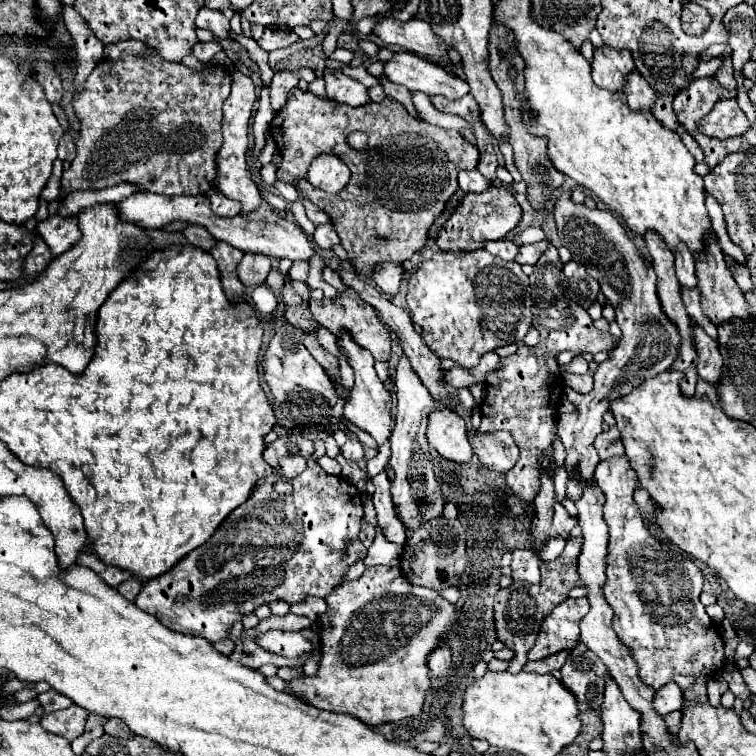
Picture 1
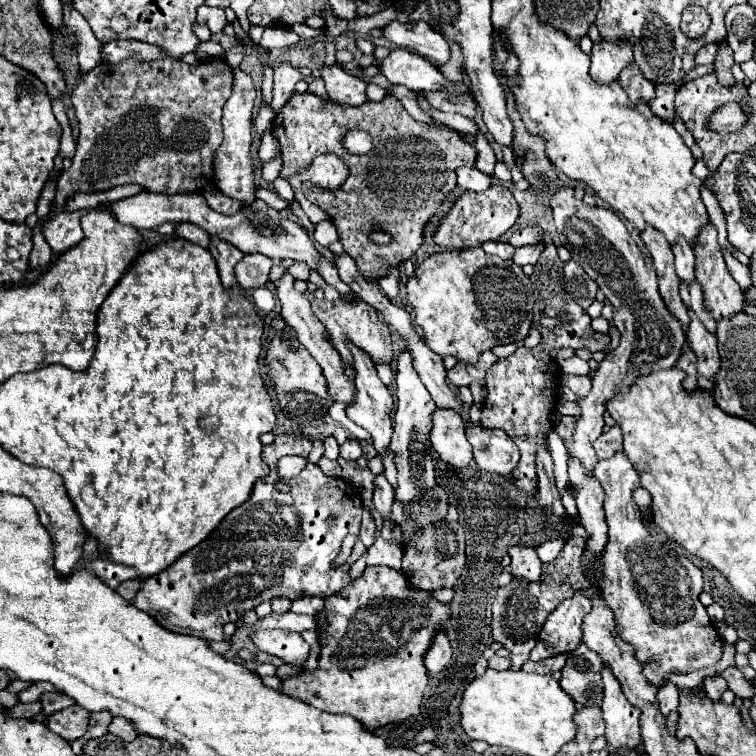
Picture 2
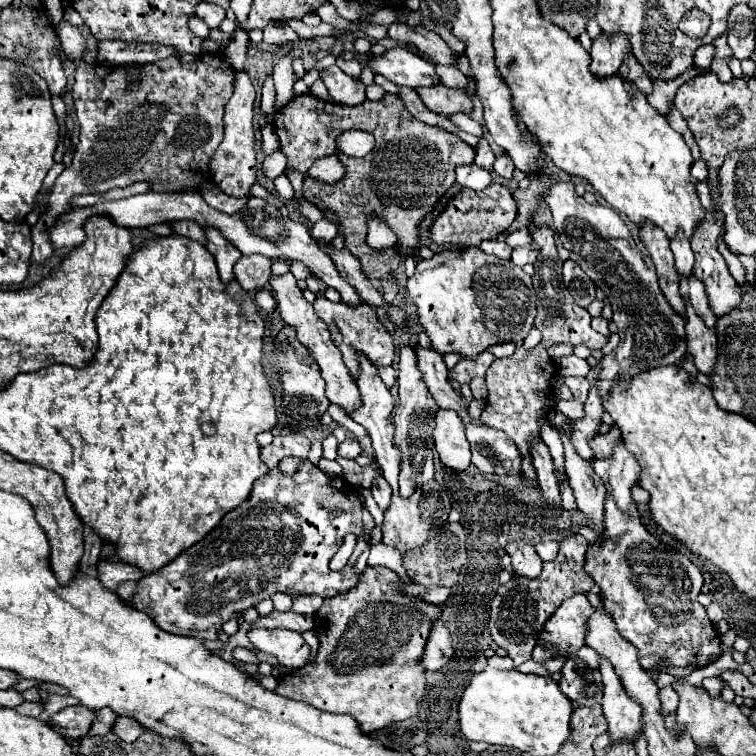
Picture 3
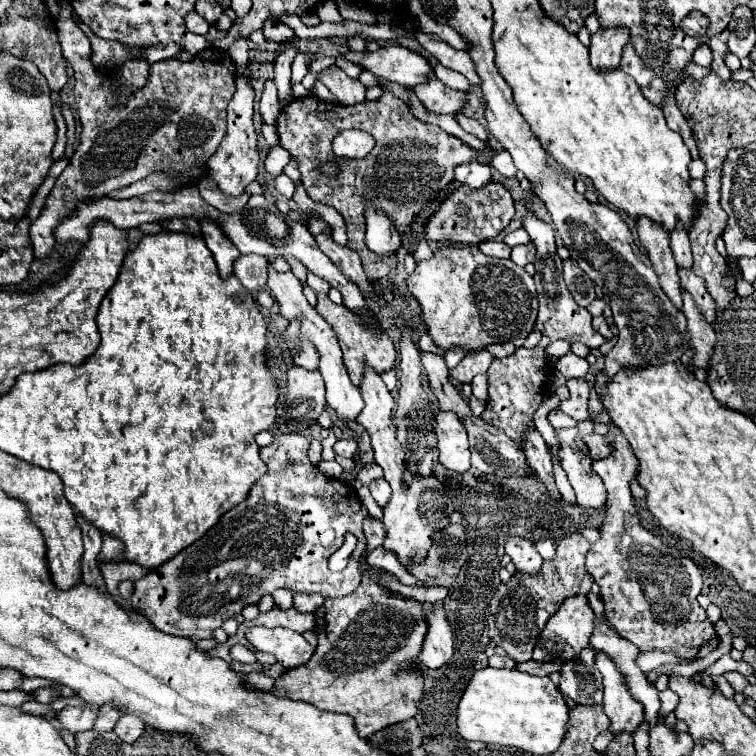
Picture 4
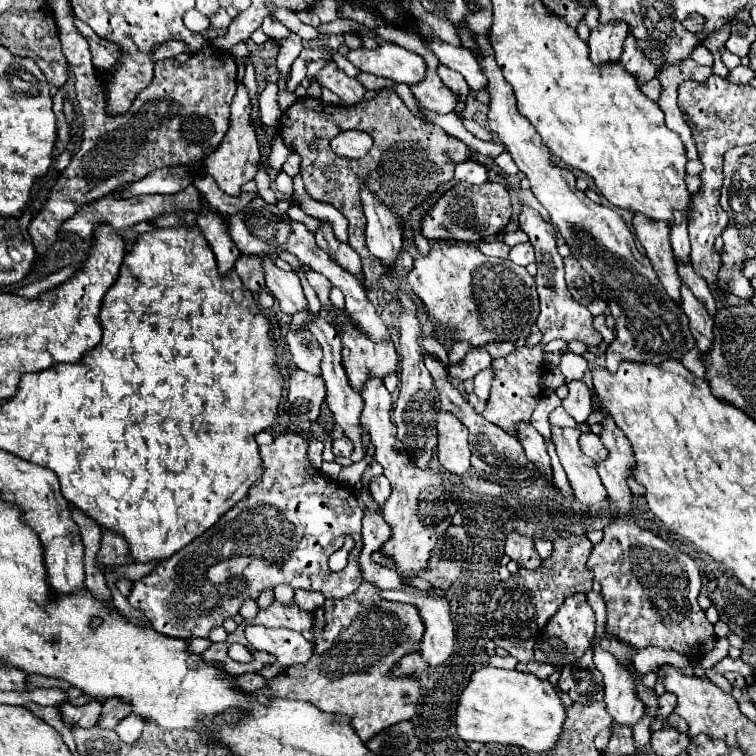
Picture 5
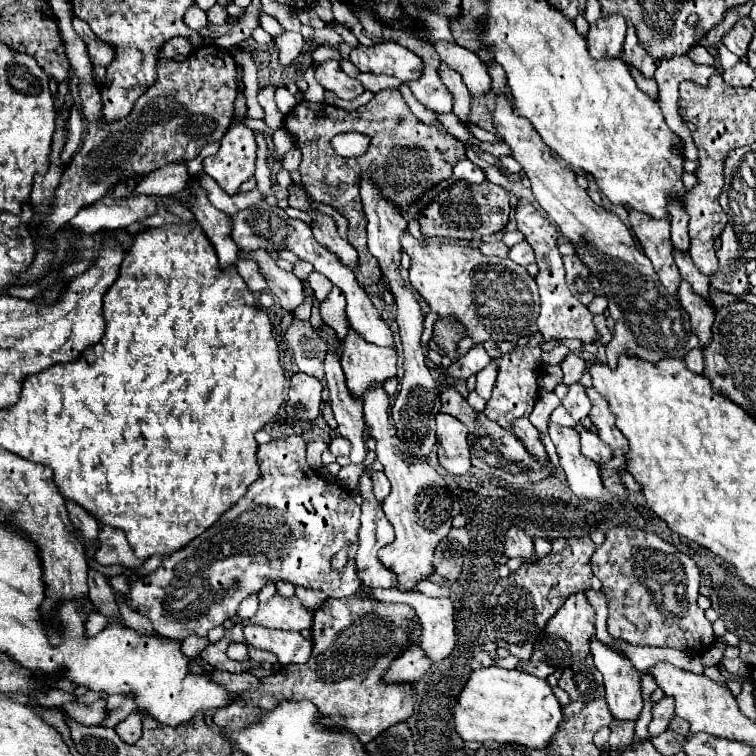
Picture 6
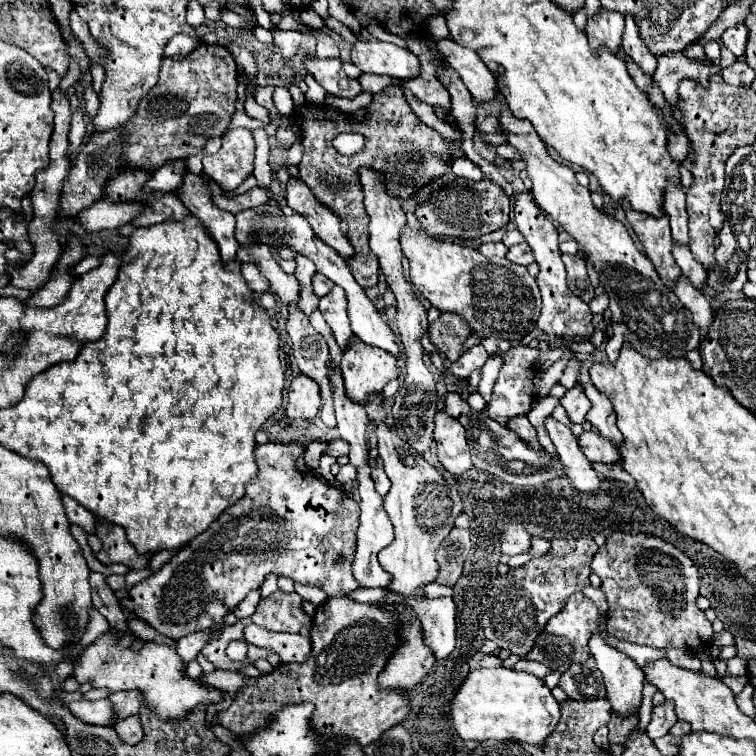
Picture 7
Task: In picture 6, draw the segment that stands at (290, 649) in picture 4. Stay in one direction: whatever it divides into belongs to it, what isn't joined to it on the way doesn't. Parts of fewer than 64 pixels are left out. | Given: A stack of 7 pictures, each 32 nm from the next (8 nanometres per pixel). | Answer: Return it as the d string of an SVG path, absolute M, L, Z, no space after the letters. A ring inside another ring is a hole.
M248 624L244 628L246 644L274 652L278 662L284 664L304 664L312 654L312 642L298 632L284 632L284 630L270 630L264 626Z

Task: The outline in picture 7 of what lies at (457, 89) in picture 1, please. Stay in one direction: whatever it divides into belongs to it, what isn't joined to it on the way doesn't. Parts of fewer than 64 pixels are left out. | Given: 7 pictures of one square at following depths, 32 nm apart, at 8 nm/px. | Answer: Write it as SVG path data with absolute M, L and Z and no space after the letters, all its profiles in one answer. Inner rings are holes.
M358 40L352 46L352 64L362 72L386 74L400 80L416 78L420 74L420 62L412 52L380 40Z

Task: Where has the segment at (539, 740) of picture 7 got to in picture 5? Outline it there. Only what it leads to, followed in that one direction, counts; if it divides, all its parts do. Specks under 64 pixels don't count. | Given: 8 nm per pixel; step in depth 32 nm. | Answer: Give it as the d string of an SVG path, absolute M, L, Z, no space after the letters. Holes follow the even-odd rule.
M484 666L470 676L456 706L456 726L462 740L514 744L534 752L546 752L556 746L564 720L566 708L548 680L492 666Z

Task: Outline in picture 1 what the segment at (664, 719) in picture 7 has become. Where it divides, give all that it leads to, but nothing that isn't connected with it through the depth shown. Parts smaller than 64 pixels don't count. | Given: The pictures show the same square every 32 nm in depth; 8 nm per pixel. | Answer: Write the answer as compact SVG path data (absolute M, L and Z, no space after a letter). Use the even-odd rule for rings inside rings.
M668 682L656 690L654 704L656 704L656 710L662 716L666 716L666 714L670 714L682 706L682 690L678 688L676 682Z

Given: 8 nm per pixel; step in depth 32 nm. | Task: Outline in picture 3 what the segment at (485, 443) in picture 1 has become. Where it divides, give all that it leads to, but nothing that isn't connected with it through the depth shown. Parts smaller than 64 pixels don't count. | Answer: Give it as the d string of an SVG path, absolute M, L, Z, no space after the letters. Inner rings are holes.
M466 418L466 436L472 446L472 464L486 474L498 476L520 476L522 474L522 454L502 430L490 428L480 420Z

